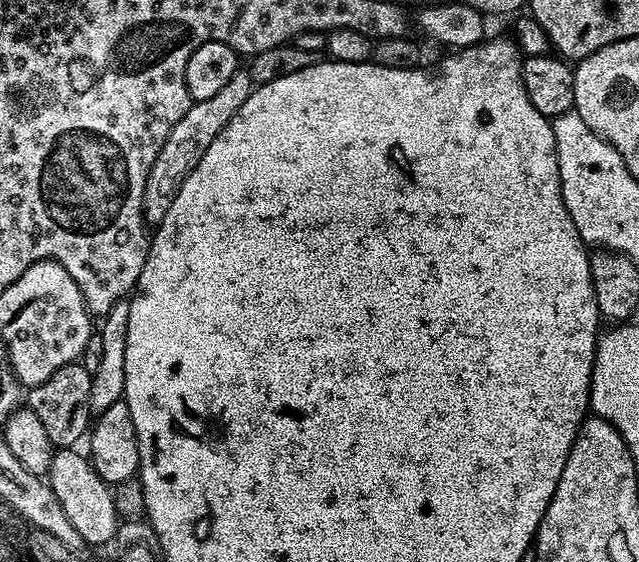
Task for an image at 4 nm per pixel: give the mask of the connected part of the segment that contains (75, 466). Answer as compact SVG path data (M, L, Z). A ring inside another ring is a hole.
M76 447L59 448L54 451L53 461L47 477L51 490L55 490L55 498L59 498L59 506L63 506L63 514L71 526L75 526L85 544L105 544L117 535L118 518L110 485L99 478L93 469L88 455L77 453Z

